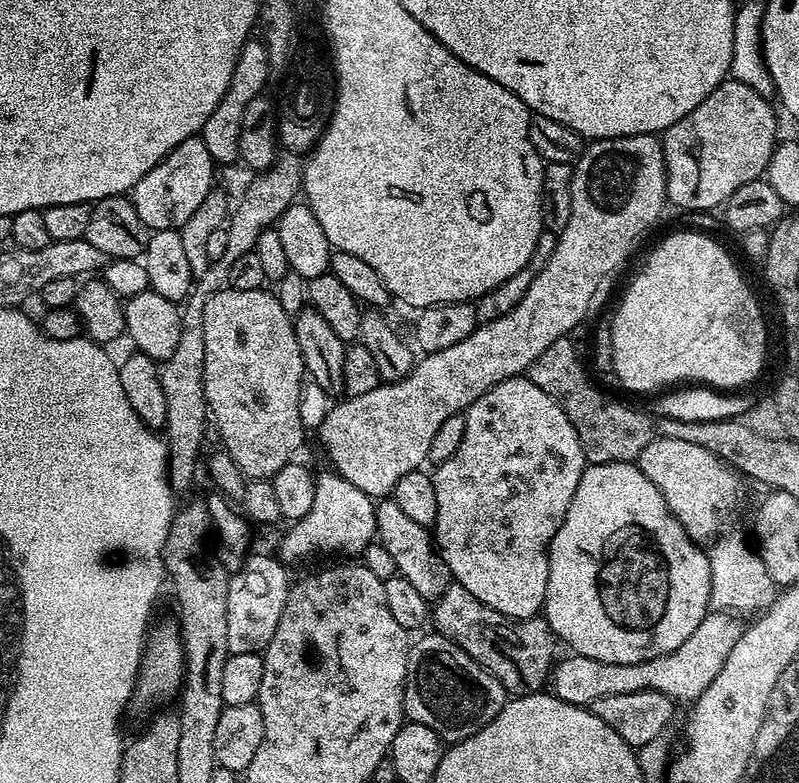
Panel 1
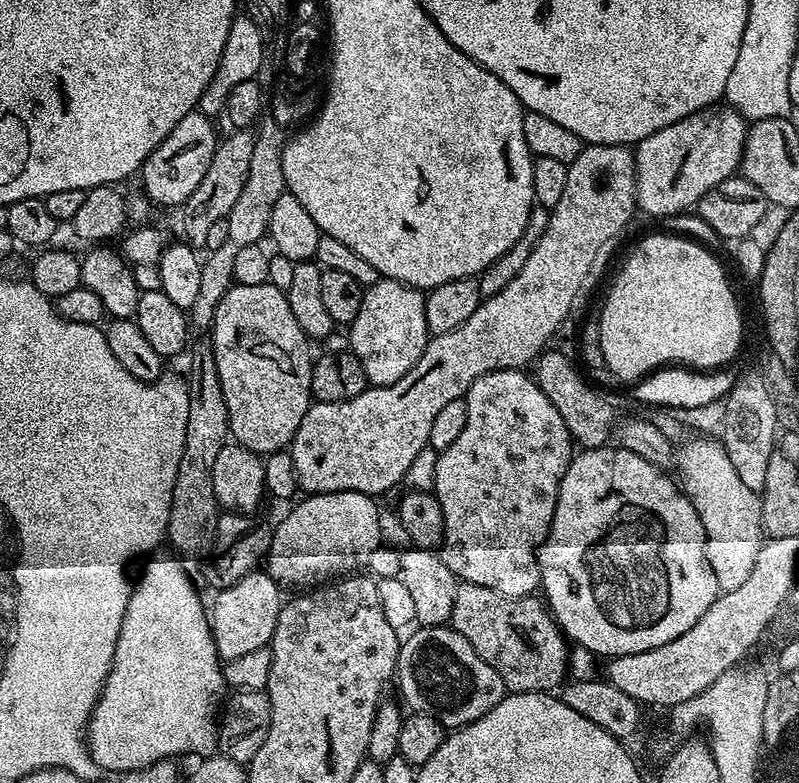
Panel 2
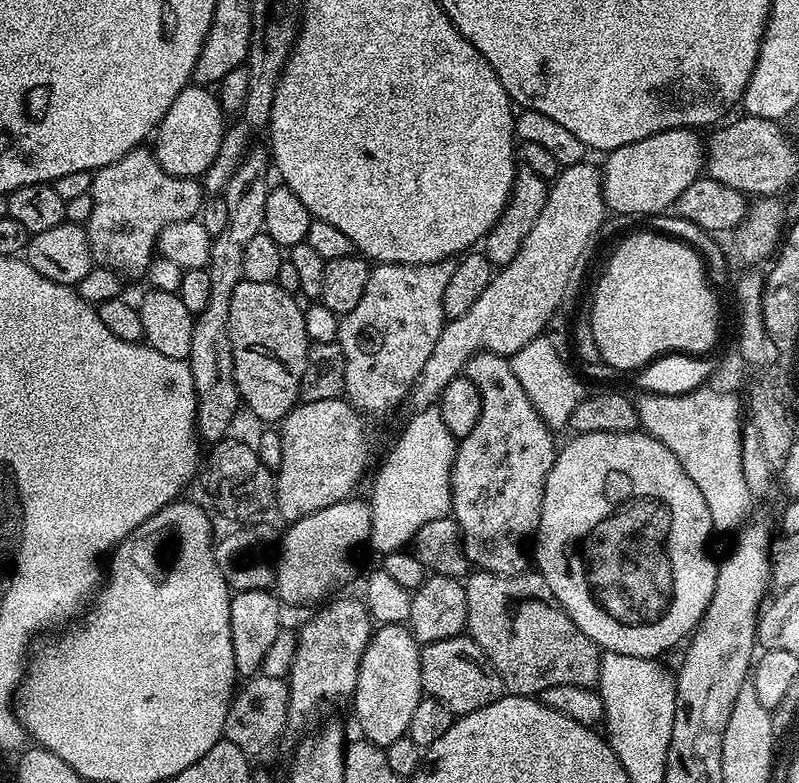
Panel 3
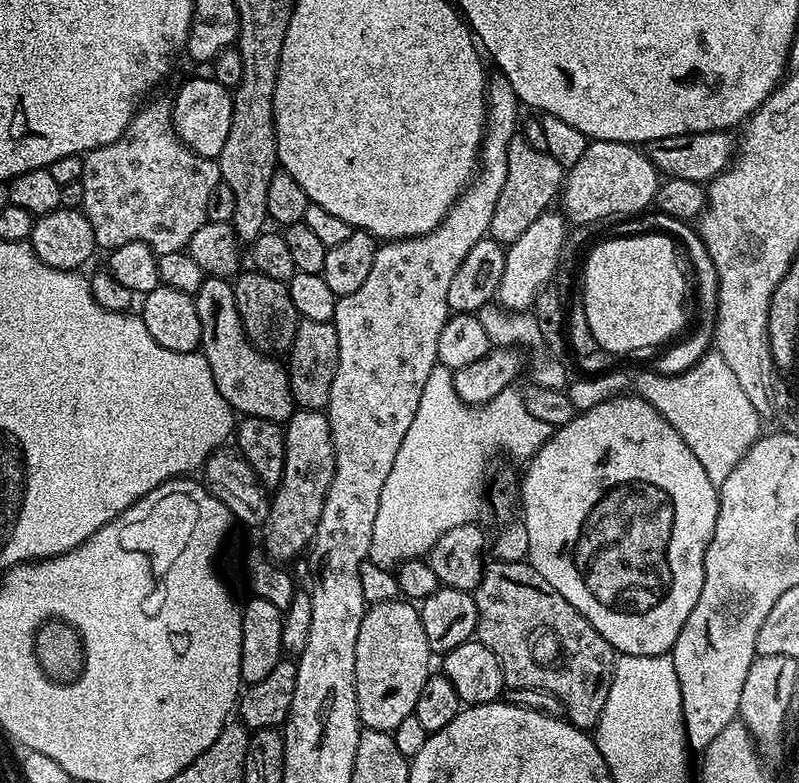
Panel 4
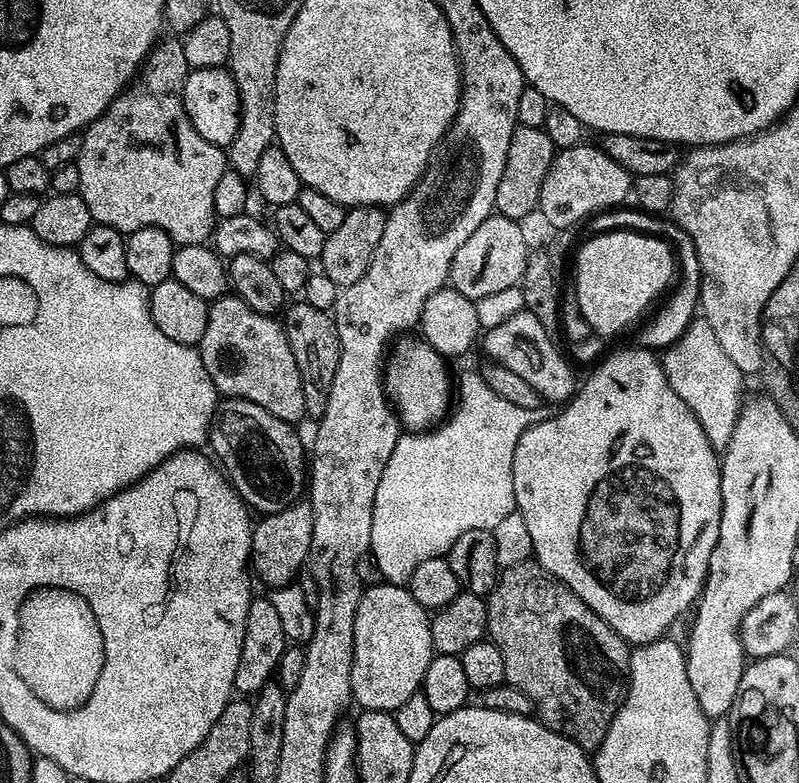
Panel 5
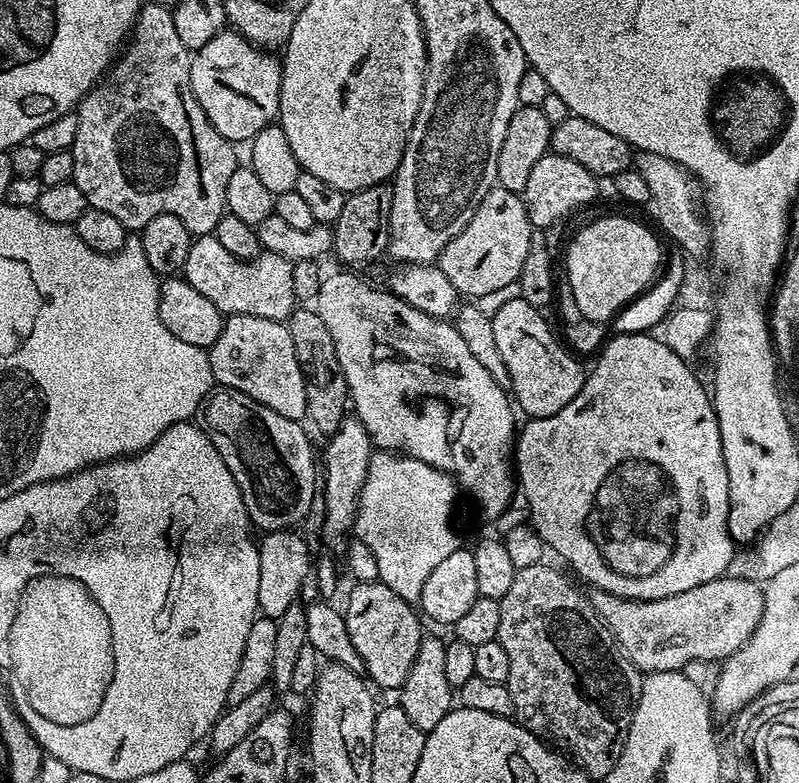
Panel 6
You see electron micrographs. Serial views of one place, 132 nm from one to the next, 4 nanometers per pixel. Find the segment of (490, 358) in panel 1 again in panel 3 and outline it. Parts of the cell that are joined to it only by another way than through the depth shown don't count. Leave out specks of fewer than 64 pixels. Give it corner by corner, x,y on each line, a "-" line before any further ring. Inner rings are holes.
581,162
578,164
569,164
561,167
559,176
555,180
551,181
548,189
548,197
546,198
546,206
542,206
542,214
538,214
538,222
534,222
533,228
530,230
530,234
526,234
526,242
522,242
522,250
518,250
518,254
514,254
514,262
503,265
493,275
490,286
486,286
486,290
482,290
482,298
478,298
478,302
474,302
474,306
470,306
470,310
466,310
466,314
462,314
462,318
454,318
448,320
444,325
442,334
438,338
438,342
434,345
433,352
430,353
430,362
426,362
426,366
422,366
422,374
418,374
416,379
416,385
412,387
410,393
411,403
416,403
416,406
432,406
437,403
442,394
442,390
446,390
446,386
455,378
455,376
463,373
466,362
475,354
475,352
493,352
499,356
513,357
518,350
522,350
522,346
526,346
535,336
541,335
547,329
548,320
551,316
557,315
561,311
560,303
564,300
564,295
568,292
568,283
572,280
572,271
576,268
576,263
580,260
580,255
588,248
588,243
592,240
592,235
599,230
604,224
604,216
606,217
606,209
604,207
604,195
602,194
602,186
600,185
601,169
596,168
589,162
-
347,399
326,402
300,402
279,421
278,431
282,442
282,462
275,469
275,503
285,522
306,518
324,507
334,506
353,495
352,487
364,476
372,460
372,440
368,437
365,417
357,412

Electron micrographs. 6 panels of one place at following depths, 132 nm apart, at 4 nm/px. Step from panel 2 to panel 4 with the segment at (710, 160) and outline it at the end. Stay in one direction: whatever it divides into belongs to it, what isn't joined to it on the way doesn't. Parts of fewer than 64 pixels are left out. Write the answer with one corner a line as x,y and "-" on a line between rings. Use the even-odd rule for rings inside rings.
593,140
586,146
586,154
582,154
582,158
578,158
578,162
574,162
574,166
567,169
566,175
564,177
564,187
558,197
559,203
564,203
564,208
562,207
562,212
565,217
573,225
576,224
592,224
595,220
604,220
607,216
632,216
635,212
640,212
644,207
651,205
656,198
656,191
660,189
662,183
661,173
656,171
656,168
650,162
647,151
641,150
635,144
623,144
617,140

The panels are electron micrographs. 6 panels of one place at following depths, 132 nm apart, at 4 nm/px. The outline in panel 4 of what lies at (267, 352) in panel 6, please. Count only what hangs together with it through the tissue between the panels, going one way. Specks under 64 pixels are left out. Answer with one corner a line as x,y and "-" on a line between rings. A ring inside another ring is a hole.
205,276
202,286
194,293
198,322
202,322
199,351
210,362
214,386
226,398
233,413
241,417
253,416
283,425
294,411
288,370
275,355
260,352
244,333
234,298
234,287
223,276

